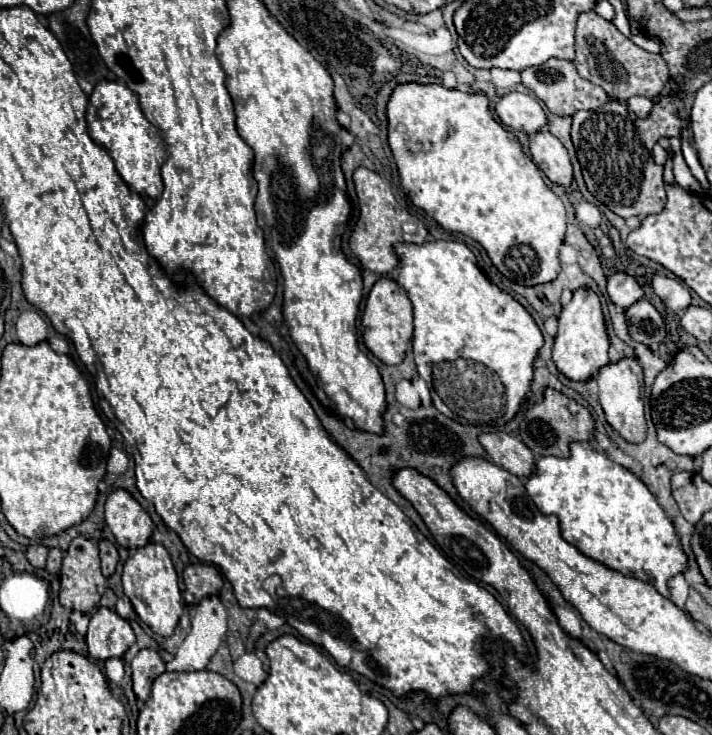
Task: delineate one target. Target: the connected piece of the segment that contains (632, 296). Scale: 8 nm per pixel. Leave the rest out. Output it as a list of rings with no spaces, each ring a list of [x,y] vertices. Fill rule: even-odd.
[[[617,272],[607,278],[607,294],[613,304],[617,304],[621,308],[629,308],[631,304],[635,304],[643,298],[643,288],[637,284],[637,280],[633,276]]]

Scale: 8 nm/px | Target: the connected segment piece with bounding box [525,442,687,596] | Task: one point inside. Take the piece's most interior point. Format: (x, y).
(606, 511)

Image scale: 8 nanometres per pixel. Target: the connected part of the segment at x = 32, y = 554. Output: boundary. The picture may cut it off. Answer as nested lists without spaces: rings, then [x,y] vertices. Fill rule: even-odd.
[[[37,544],[37,546],[29,546],[29,548],[27,548],[27,552],[25,552],[25,556],[27,556],[27,560],[31,562],[31,566],[33,566],[33,568],[45,568],[47,552],[49,552],[49,550],[47,550],[45,546]]]

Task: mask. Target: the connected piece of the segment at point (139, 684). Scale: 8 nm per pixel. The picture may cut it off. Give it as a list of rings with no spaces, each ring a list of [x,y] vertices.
[[[145,648],[133,658],[131,670],[133,670],[133,692],[137,694],[137,698],[147,700],[153,680],[165,672],[165,664],[155,650]]]

